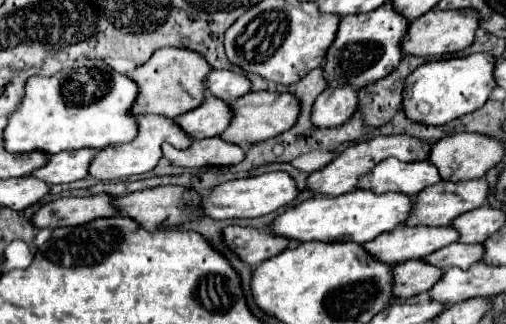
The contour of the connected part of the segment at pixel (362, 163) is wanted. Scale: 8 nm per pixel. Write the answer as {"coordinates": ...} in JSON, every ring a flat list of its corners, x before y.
{"coordinates":[[373,136,371,140,363,140,359,144,349,146,345,152,341,152,331,164,325,168,311,172,307,178,307,184,315,194,325,194,325,196,339,196,345,192,351,192,359,184,359,176,365,176,375,168,375,164,395,156,401,162,415,162,415,160,427,160,429,158,431,144,425,140,415,140,415,136]]}

